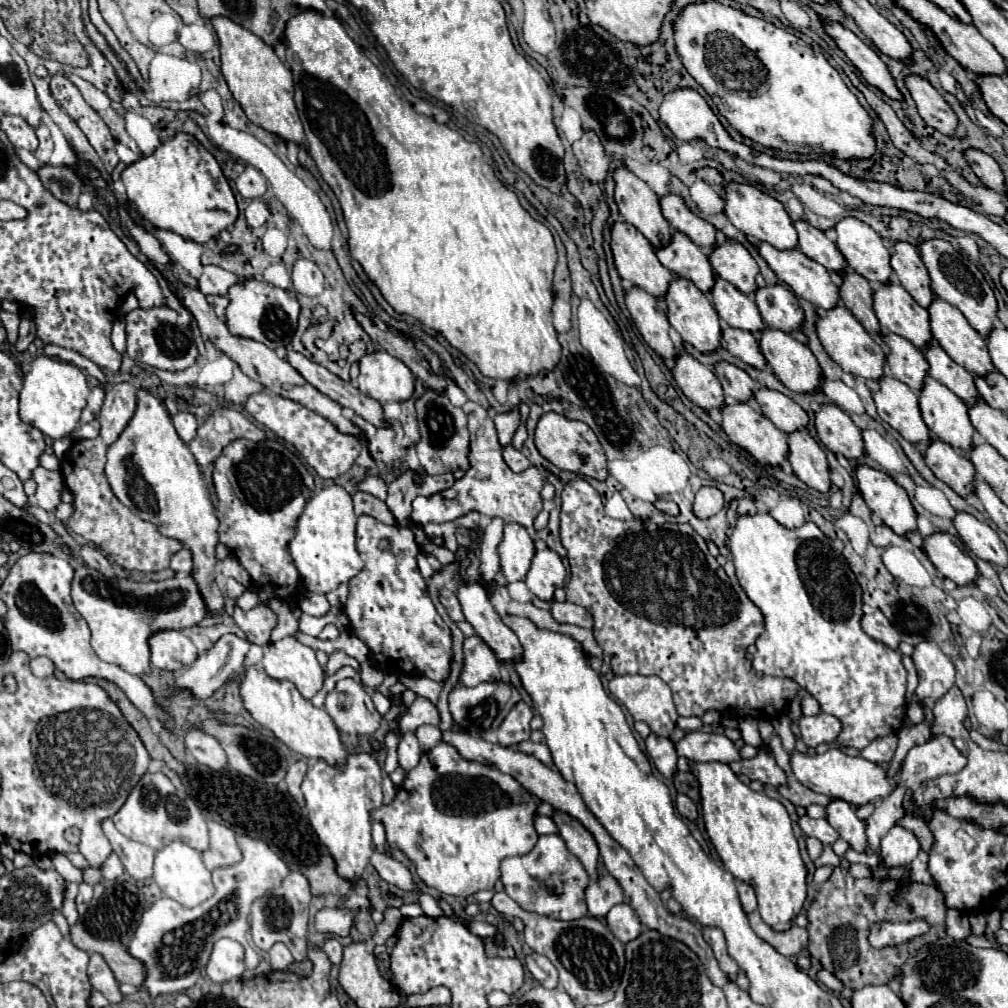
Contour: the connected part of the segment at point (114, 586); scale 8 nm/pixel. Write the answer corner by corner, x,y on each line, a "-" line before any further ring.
78,567
72,581
72,599
78,613
88,621
94,653
132,675
150,673
148,637
152,633
160,629
184,631
206,617
206,605
192,577
138,583
134,579
108,579
96,569

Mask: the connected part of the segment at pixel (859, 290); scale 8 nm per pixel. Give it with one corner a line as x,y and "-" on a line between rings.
848,271
846,275
842,275
842,287
840,287
842,305
846,305
852,311
852,315
864,325
864,329
872,337
882,337
884,331
880,329
880,323
876,321
876,313
872,309
872,293
874,287
858,273

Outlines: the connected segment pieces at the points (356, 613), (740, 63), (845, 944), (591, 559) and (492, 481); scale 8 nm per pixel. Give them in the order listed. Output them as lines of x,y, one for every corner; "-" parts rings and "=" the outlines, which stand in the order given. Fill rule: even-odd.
362,515
358,517
356,525
356,543
358,553
364,559
364,569
348,583
348,601
344,605
344,613
350,619
350,629
356,637
360,637
370,653
372,663
376,669
384,673
402,673
412,675
420,673
434,681
444,681
450,673
450,659
452,659
452,641
450,641
450,629
438,615
426,583
418,571
416,555
420,547
416,545
414,531
410,527
396,527
396,525
384,525
382,521
376,521
374,517
=
694,3
674,23
676,49
686,71
712,97
720,115
742,135
768,149
778,149
798,155
830,155
836,159
864,159
876,151
872,137
872,119
858,103
856,95
844,85
838,71
822,53
814,53
800,37
780,29
764,19
750,17
740,9
710,3
=
836,867
832,877
818,889
818,895
816,899
812,901
810,909
808,909
808,935
810,935
810,945
808,945
808,951
810,951
810,957
818,959
822,963
822,967
830,973
834,973
846,987
850,989
862,989
866,985
882,985
882,983
888,983
892,977
900,975
900,965
906,961
906,957
910,957
908,949
914,947
914,945
908,945
908,947
888,947
888,949
874,949
870,943
868,943
868,931
870,927
876,923
876,921
912,921
912,919
928,919
930,921
930,933
924,935
920,941
926,941
932,943
936,939
942,939
946,937
944,933
944,917
946,917
946,905
944,905
944,895
938,891
936,885
926,885
926,883
908,883
908,885
900,885
900,881
892,881
892,879
886,879
886,881
876,881
876,879
854,879
850,877
850,873
842,867
-
892,889
904,889
904,897
900,897
900,901
892,901
892,897
888,897
888,893
892,893
=
576,477
572,481
566,483
564,491
562,491
562,509
560,509
560,541
568,553
568,563
570,563
570,581
566,585
566,595
570,603
582,605
586,607
592,617
594,617
594,637
598,641
598,645
602,647
604,655
610,657
610,667
614,675
626,675
626,673
638,673
638,675
658,675
662,681
666,681
672,689
674,695
674,705
678,709
678,715
682,717
702,717
706,711
716,709
722,715
732,715
736,719
740,717
754,717
754,719
762,719
762,721
772,721
776,715
780,715
782,711
786,711
786,703
790,703
796,697
798,691
798,683
794,683
788,677
756,677
754,671
746,669
746,649
748,645
752,645
758,635
764,631
764,619
760,609
746,597
746,593
742,591
742,587
734,581
728,579
728,575
724,573
724,569
718,565
718,561
708,553
706,541
690,527
690,525
678,525
678,523
664,523
664,525
654,525
648,521
648,525
644,525
642,521
620,521
620,519
612,519
604,513
602,509
602,499
596,493
596,489
592,489
584,479
=
466,401
462,411
468,415
468,429
470,429
470,469
466,475
454,483
454,487
432,495
432,497
416,497
412,503
412,519
416,523
444,523
454,521
470,511
478,511
488,517
500,517
504,523
518,523
526,529
532,527
536,515
542,511
542,479
536,467
530,467
524,473
514,473
502,459
502,449
498,443
498,435
494,429
488,411
474,401

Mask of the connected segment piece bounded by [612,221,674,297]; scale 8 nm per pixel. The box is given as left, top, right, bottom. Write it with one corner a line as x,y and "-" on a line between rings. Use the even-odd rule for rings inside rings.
624,221
614,223
614,227
612,227
612,253
614,253
616,269
624,281
644,289
652,297
664,297
664,293
668,291
668,281
672,281
674,273
668,271
658,261
654,247
650,245
650,241
642,233
638,233
636,227
632,227
630,223
624,223

